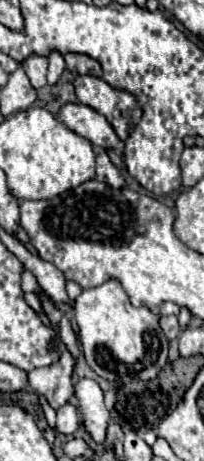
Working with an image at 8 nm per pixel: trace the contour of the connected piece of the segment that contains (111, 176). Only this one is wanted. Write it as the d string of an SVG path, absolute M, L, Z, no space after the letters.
M105 151L97 153L97 167L95 167L95 179L101 183L107 183L111 187L125 187L121 171L111 163L109 155Z

